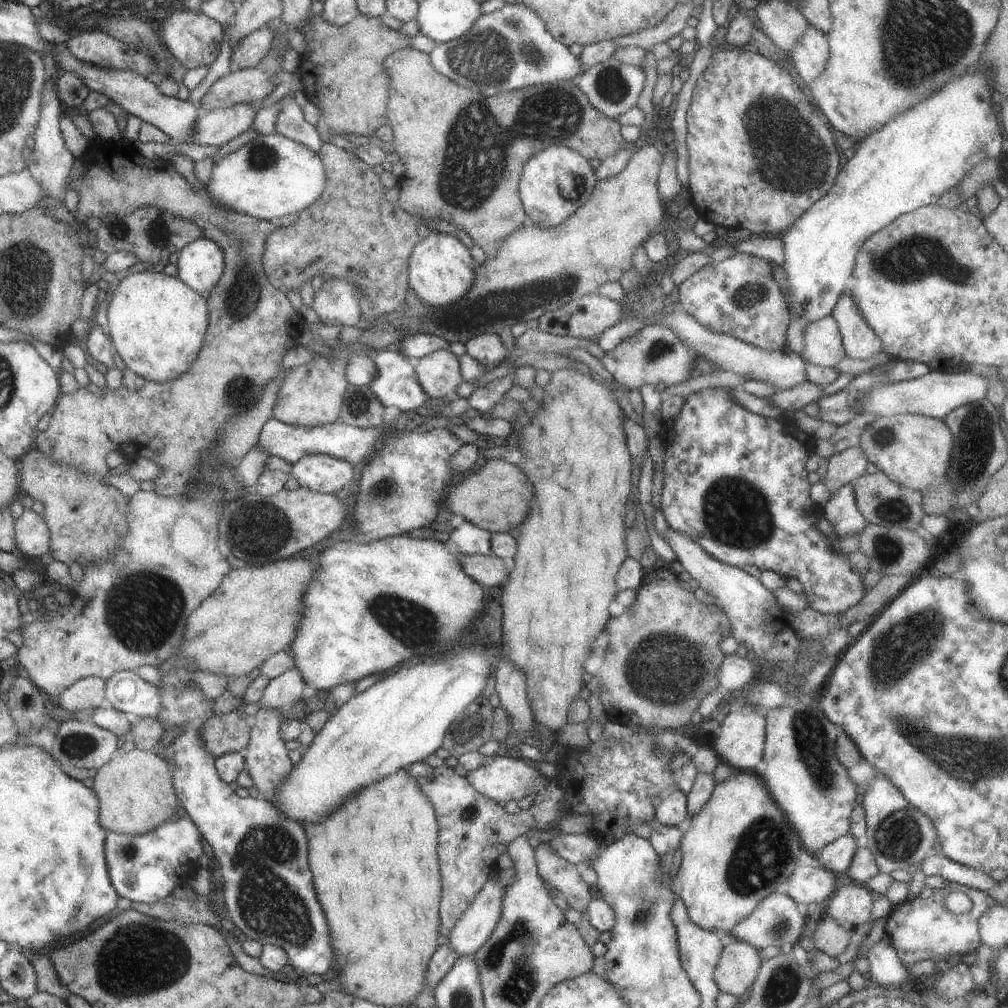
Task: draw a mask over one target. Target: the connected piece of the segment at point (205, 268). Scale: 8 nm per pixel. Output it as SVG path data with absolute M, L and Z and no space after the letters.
M204 236L179 250L176 265L179 278L192 290L207 295L218 284L224 270L224 252Z

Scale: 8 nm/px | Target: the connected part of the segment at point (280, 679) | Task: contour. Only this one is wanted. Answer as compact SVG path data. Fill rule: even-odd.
M294 667L268 682L259 700L260 708L285 709L299 700L306 700L319 693L318 688L306 684L306 680Z

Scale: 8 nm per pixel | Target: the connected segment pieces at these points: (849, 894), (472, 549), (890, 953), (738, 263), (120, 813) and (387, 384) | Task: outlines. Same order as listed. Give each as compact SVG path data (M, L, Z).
M844 879L836 892L824 902L824 914L854 931L870 918L874 896L866 884Z
M464 521L458 528L450 530L449 540L458 552L469 555L492 555L492 533L471 522Z
M888 937L877 940L867 952L870 972L868 978L884 988L898 988L908 980L909 970L904 968L898 953Z
M737 253L722 261L711 259L678 285L678 303L712 332L737 338L762 350L780 350L786 347L784 330L788 331L796 316L790 314L772 269L772 262L748 253Z
M138 747L116 751L96 772L91 789L100 804L100 826L112 833L141 835L152 832L156 826L172 820L180 805L168 763L152 751Z
M380 350L373 361L377 374L368 387L385 407L394 406L406 412L429 402L416 378L419 359L408 358L398 351Z

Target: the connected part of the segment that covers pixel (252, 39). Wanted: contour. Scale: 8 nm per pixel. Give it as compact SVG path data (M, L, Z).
M264 25L258 30L254 30L240 40L232 48L230 66L235 69L247 69L256 66L270 52L272 40L276 35L272 28Z

